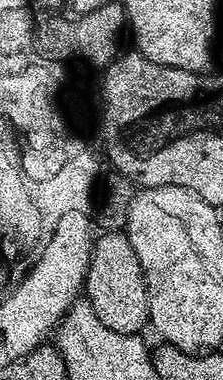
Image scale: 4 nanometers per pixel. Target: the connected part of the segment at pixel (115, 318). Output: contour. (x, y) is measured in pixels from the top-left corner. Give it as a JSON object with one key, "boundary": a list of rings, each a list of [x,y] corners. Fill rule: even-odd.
{"boundary":[[[107,231],[96,236],[83,295],[91,309],[95,309],[99,321],[103,321],[107,329],[115,329],[115,333],[141,335],[144,327],[150,326],[149,287],[145,283],[139,253],[135,253],[135,245],[131,245],[125,231]]]}

